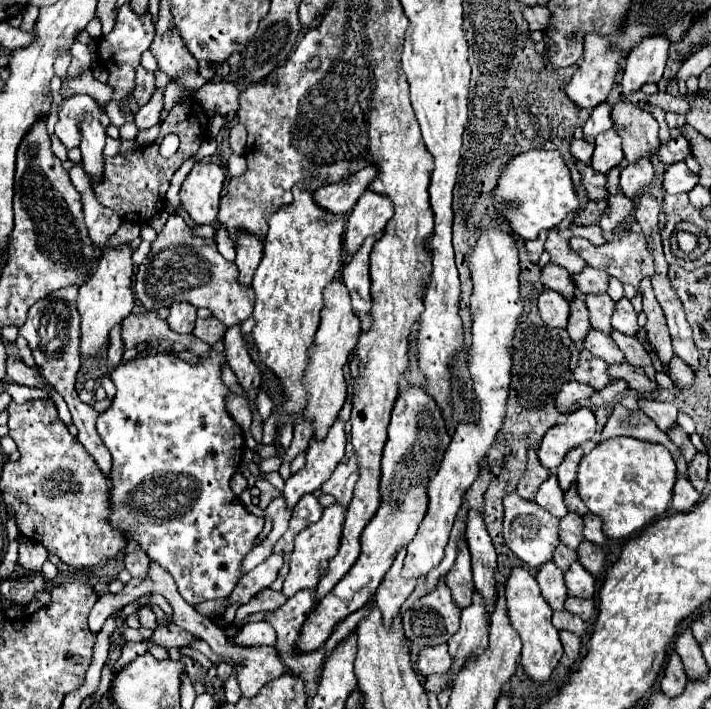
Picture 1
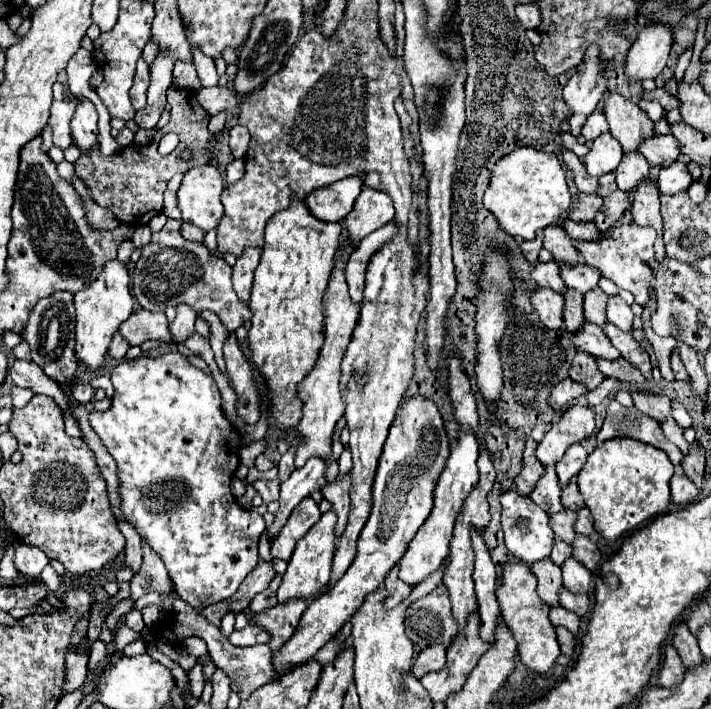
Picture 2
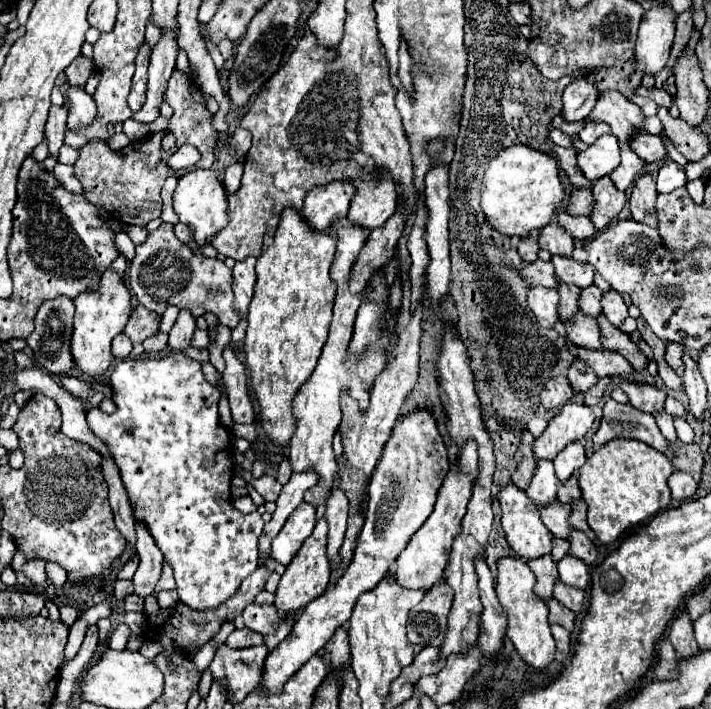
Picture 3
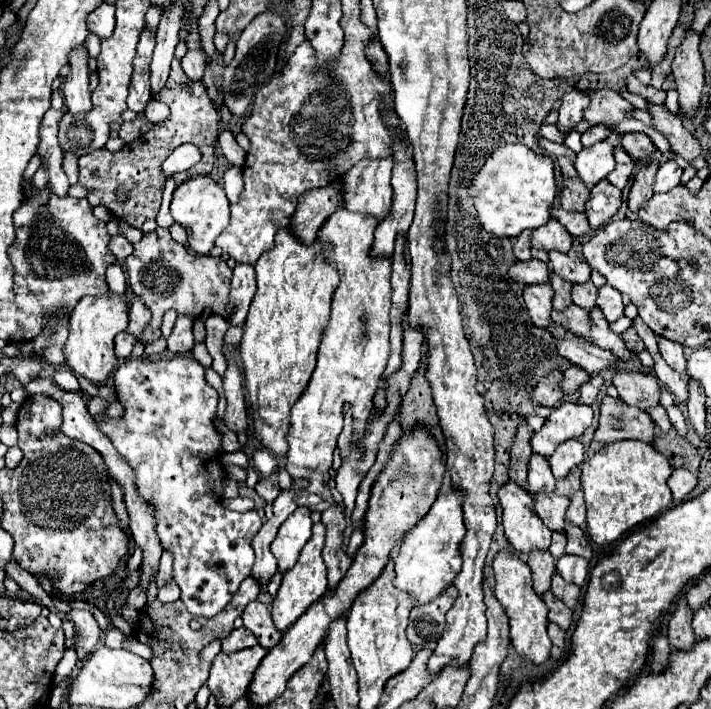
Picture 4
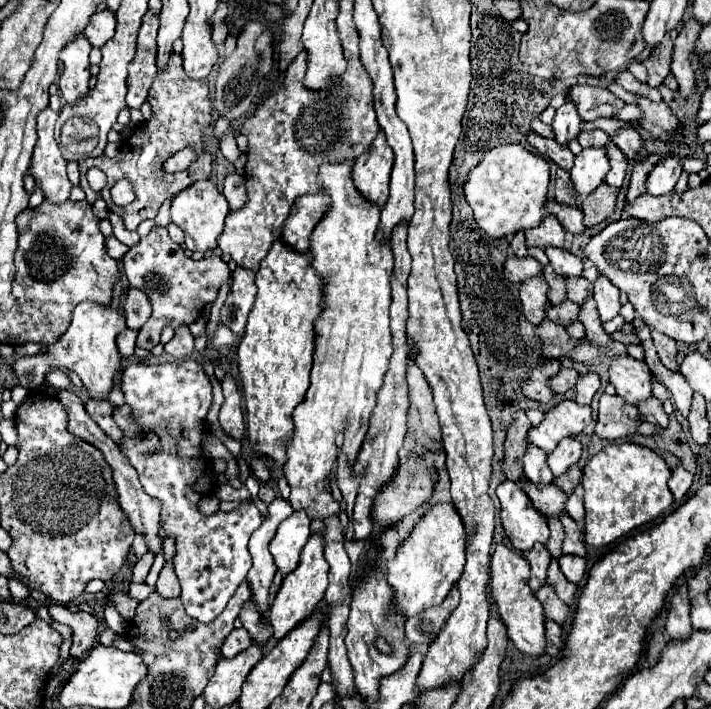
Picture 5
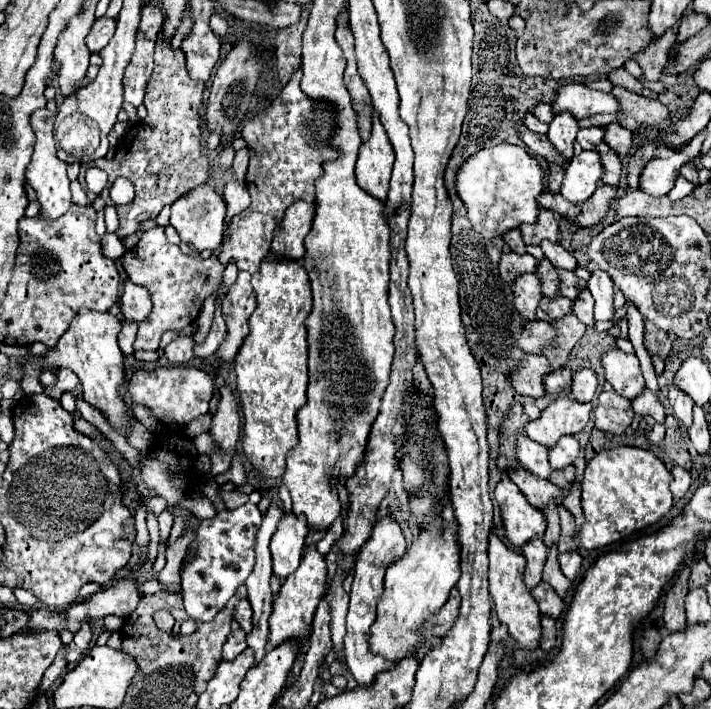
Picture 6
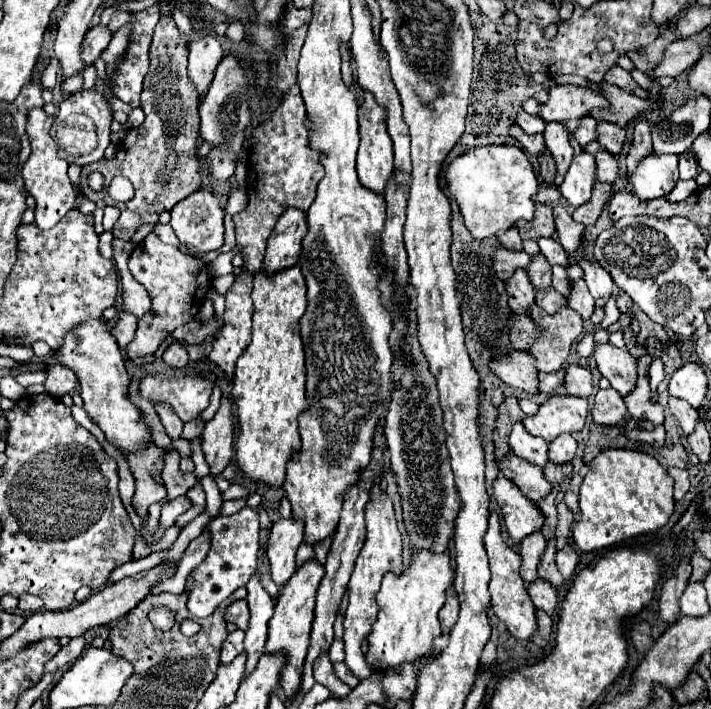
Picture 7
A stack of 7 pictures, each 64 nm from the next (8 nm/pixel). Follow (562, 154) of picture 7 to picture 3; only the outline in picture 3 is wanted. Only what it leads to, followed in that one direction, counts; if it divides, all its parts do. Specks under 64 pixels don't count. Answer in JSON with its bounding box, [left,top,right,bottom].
[562,76,598,122]

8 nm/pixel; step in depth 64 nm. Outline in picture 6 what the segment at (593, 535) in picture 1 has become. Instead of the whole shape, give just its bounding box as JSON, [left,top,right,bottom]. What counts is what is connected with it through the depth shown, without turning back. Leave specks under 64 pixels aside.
[562,480,584,524]

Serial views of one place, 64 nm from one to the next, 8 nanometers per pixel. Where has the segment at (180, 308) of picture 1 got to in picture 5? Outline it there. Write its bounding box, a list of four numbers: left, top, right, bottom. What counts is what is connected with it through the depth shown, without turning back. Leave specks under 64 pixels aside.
[164,324,194,358]

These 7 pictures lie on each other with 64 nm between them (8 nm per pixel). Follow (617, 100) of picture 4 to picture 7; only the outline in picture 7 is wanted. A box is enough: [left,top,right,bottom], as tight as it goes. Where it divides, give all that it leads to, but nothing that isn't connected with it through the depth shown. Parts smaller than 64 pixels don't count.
[542,86,610,122]

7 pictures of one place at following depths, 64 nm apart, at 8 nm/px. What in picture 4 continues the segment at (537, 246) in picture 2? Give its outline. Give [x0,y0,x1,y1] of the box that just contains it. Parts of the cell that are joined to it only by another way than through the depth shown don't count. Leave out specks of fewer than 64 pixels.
[514,232,532,260]

